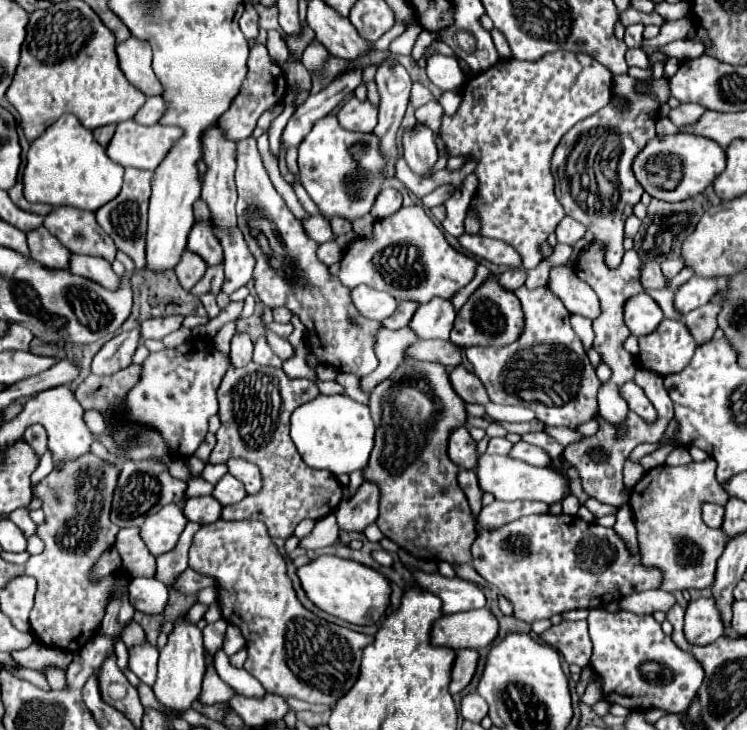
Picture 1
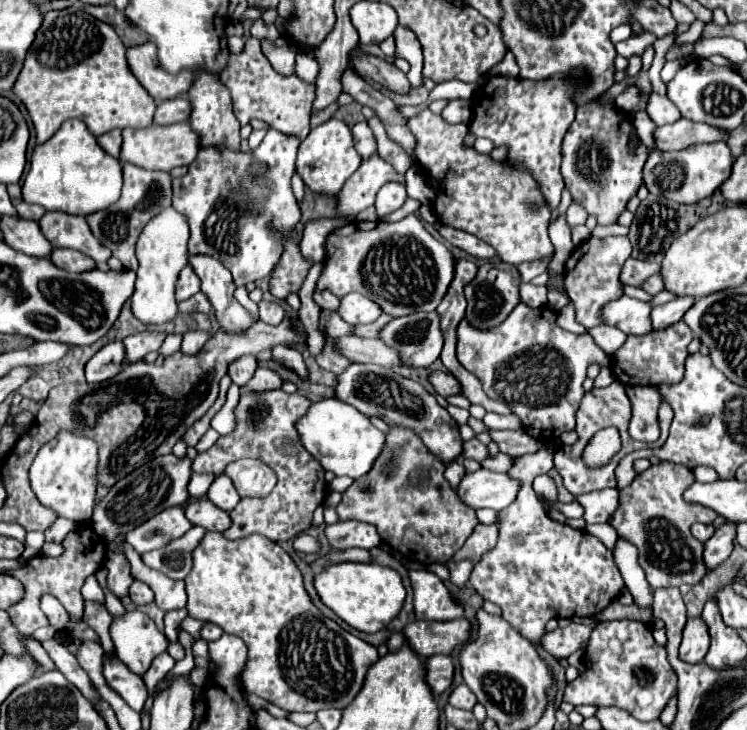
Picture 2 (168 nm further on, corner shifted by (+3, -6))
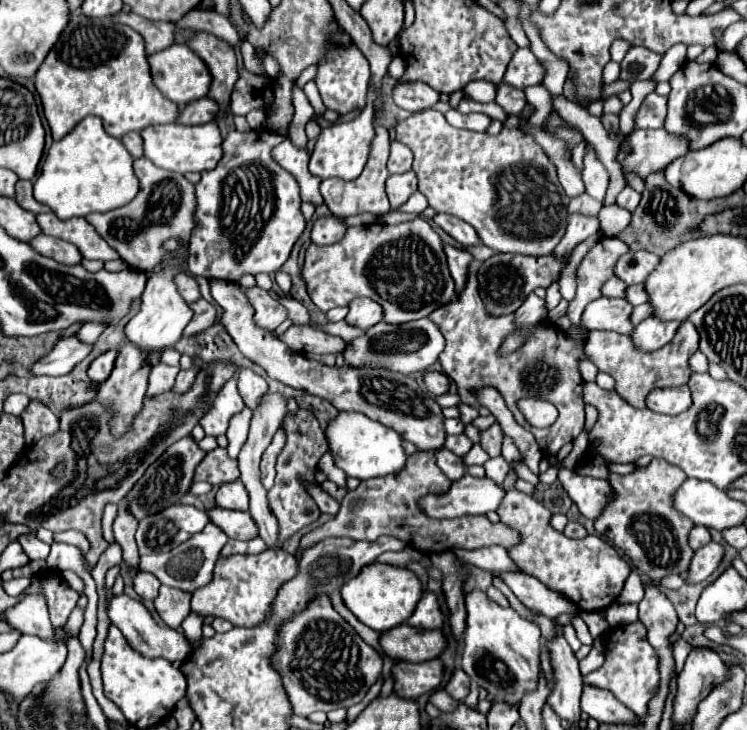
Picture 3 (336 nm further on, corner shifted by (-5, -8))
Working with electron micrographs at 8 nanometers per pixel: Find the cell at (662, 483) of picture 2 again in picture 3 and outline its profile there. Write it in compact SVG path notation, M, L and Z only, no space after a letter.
M658 458L644 468L638 468L634 474L610 474L608 482L614 488L616 498L606 506L602 516L594 520L596 532L616 544L632 564L654 582L660 582L666 574L684 576L694 558L694 550L688 544L688 534L694 528L694 522L686 522L686 518L674 514L674 508L670 506L670 494L674 494L686 480L686 474L682 474L678 466Z

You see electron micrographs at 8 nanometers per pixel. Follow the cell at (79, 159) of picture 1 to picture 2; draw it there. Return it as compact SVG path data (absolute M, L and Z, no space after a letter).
M66 120L60 130L44 144L34 148L30 170L22 184L22 196L28 204L40 204L46 210L88 216L104 210L120 198L122 166L116 158L108 156L90 134L82 120Z

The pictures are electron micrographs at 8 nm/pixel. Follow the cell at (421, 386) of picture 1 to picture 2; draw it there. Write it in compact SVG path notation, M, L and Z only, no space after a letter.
M392 426L386 436L386 452L382 452L366 476L354 480L342 494L336 506L338 522L368 522L376 526L382 542L400 552L406 560L424 566L434 562L444 564L464 546L478 524L476 512L460 504L458 496L454 496L452 486L444 478L444 468L444 462L430 454L414 432Z

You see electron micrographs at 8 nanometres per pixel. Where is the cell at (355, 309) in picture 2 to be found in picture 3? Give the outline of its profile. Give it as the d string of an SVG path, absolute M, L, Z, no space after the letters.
M356 298L354 302L350 302L350 312L346 316L346 322L358 328L370 328L374 324L378 324L380 320L384 320L382 314L382 306L378 306L378 302L374 302L372 298Z

